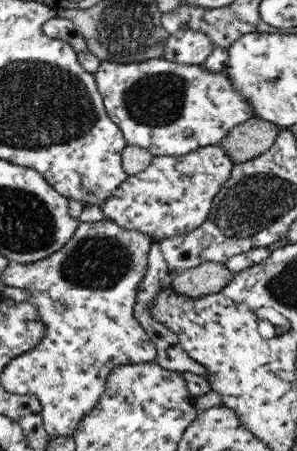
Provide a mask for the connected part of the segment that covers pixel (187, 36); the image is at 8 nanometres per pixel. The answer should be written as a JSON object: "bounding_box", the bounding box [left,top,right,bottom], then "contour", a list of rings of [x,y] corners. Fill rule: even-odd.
{"bounding_box":[164,29,214,65],"contour":[[[182,29],[178,33],[172,33],[164,44],[164,59],[172,63],[182,63],[182,65],[201,65],[214,48],[212,39],[194,29]]]}

